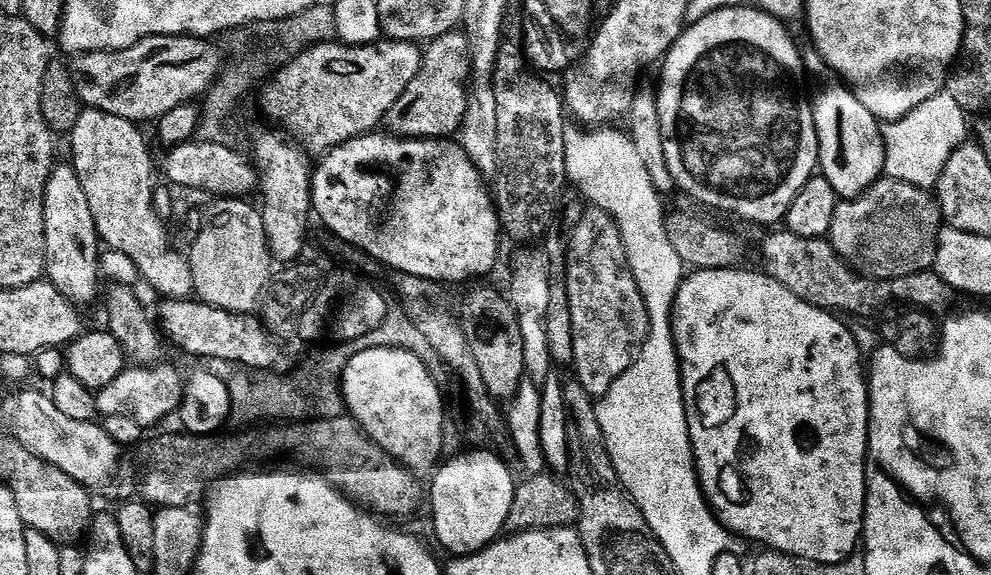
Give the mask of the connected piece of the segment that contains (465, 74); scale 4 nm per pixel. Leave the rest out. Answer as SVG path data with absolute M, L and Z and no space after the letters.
M453 30L437 36L423 49L420 69L414 82L406 86L402 98L390 106L383 123L405 138L452 138L464 125L468 109L468 93L472 83L472 42L463 31Z

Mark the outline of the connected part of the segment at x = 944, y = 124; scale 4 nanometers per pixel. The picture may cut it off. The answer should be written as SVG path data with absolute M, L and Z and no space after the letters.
M946 90L931 96L922 106L910 110L901 120L891 121L886 128L884 172L929 190L937 187L946 162L969 139L969 113Z

